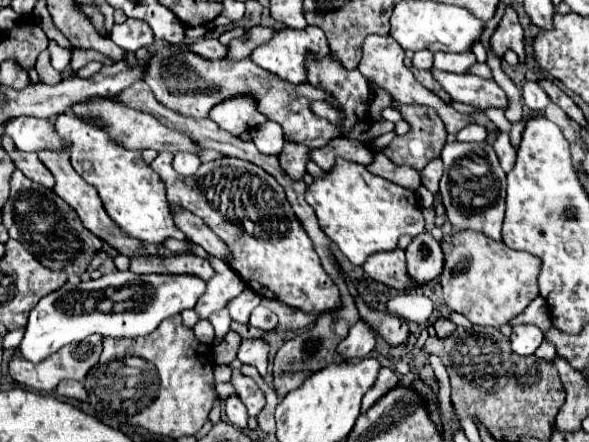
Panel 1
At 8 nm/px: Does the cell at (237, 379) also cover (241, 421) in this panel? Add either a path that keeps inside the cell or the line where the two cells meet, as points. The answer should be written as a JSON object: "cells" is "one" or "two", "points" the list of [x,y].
{"cells":"two","points":[[235,394],[237,395],[237,398],[240,398],[240,401],[242,401],[242,403],[244,403],[244,405],[246,406],[249,416]]}

